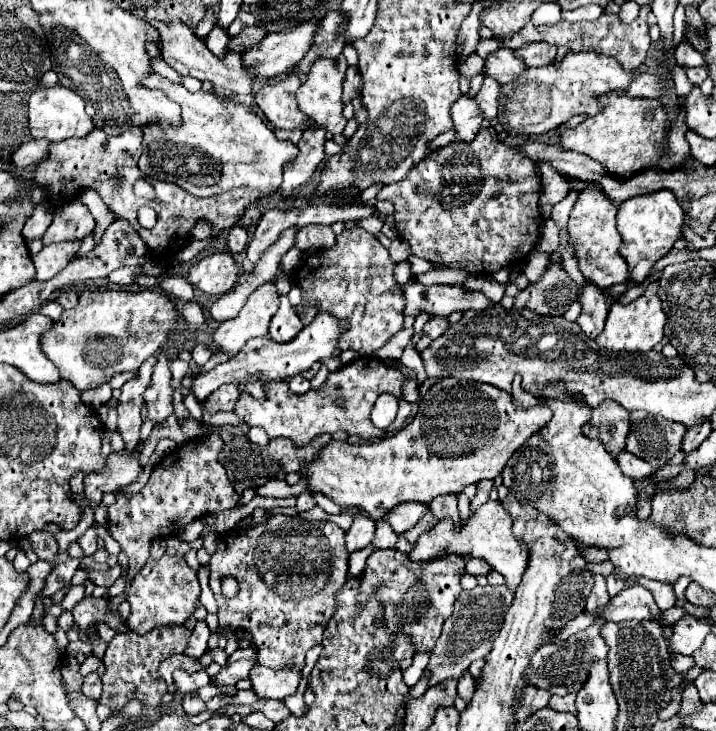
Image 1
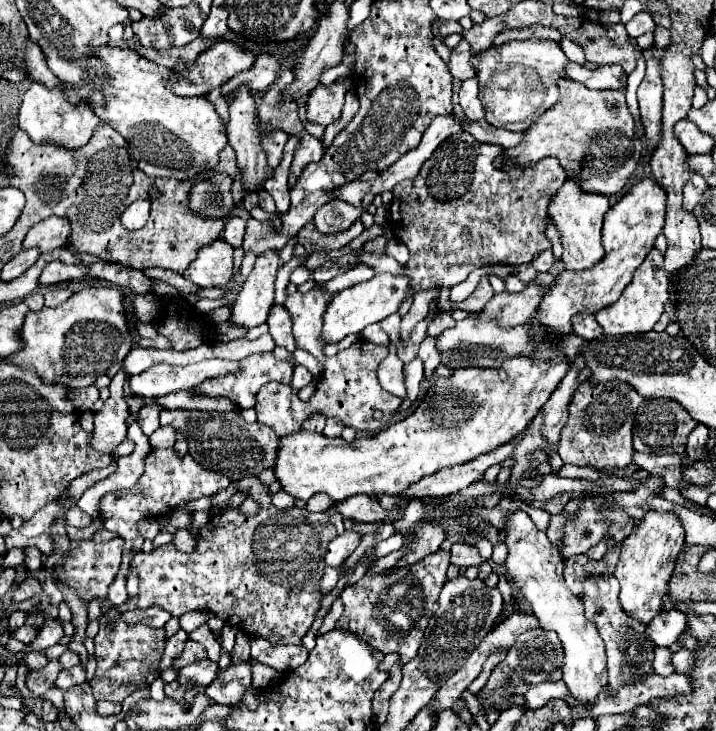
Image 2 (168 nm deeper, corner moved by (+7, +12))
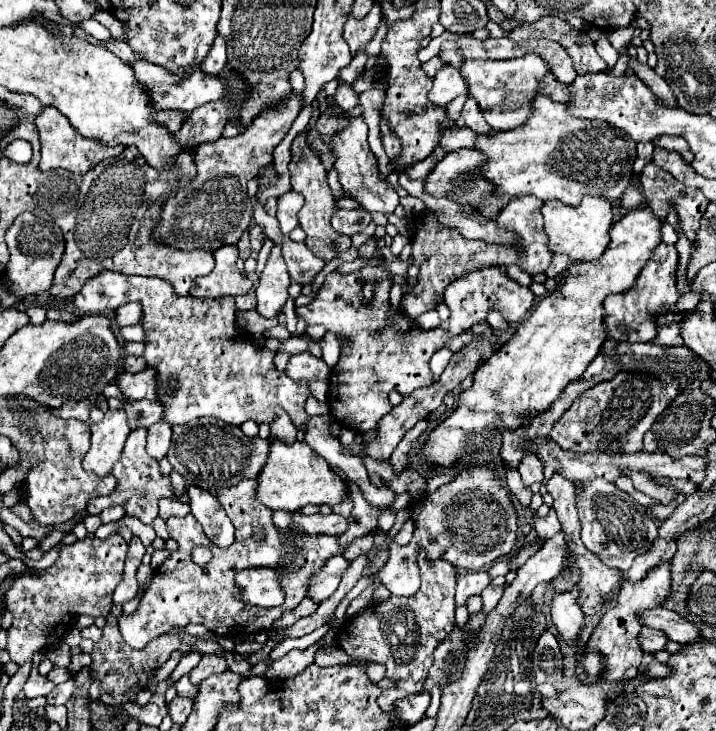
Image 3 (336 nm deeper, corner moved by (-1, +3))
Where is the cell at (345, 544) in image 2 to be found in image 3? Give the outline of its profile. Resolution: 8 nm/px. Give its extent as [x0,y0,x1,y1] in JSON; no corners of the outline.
[308,555,350,603]

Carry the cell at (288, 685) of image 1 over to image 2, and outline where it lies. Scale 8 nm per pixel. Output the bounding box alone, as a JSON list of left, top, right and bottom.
[206,662,252,706]

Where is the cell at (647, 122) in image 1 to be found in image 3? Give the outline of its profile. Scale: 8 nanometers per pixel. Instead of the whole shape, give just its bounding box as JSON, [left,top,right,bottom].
[474,95,636,221]

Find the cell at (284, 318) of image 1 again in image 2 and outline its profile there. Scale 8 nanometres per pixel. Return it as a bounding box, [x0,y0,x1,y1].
[268,304,296,352]

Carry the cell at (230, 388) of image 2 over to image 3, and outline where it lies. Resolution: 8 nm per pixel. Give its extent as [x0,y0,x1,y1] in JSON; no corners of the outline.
[76,273,396,509]

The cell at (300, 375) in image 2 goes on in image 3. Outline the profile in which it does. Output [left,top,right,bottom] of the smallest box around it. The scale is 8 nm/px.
[306,397,328,415]

